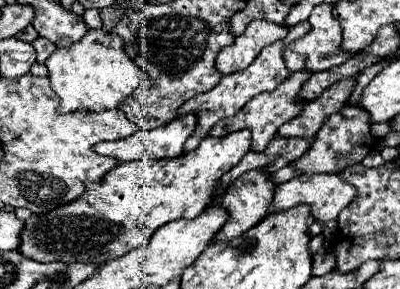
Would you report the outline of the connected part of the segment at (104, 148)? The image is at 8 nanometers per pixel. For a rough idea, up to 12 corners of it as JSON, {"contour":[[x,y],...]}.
{"contour":[[194,114],[92,150],[118,162],[176,158]]}

